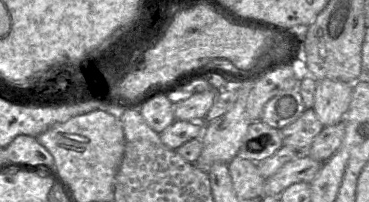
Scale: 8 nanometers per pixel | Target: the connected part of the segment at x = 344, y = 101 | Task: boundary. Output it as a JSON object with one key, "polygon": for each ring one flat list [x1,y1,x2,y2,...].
{"polygon":[[335,79,317,81,313,109,324,127,340,122,351,102,353,84]]}

